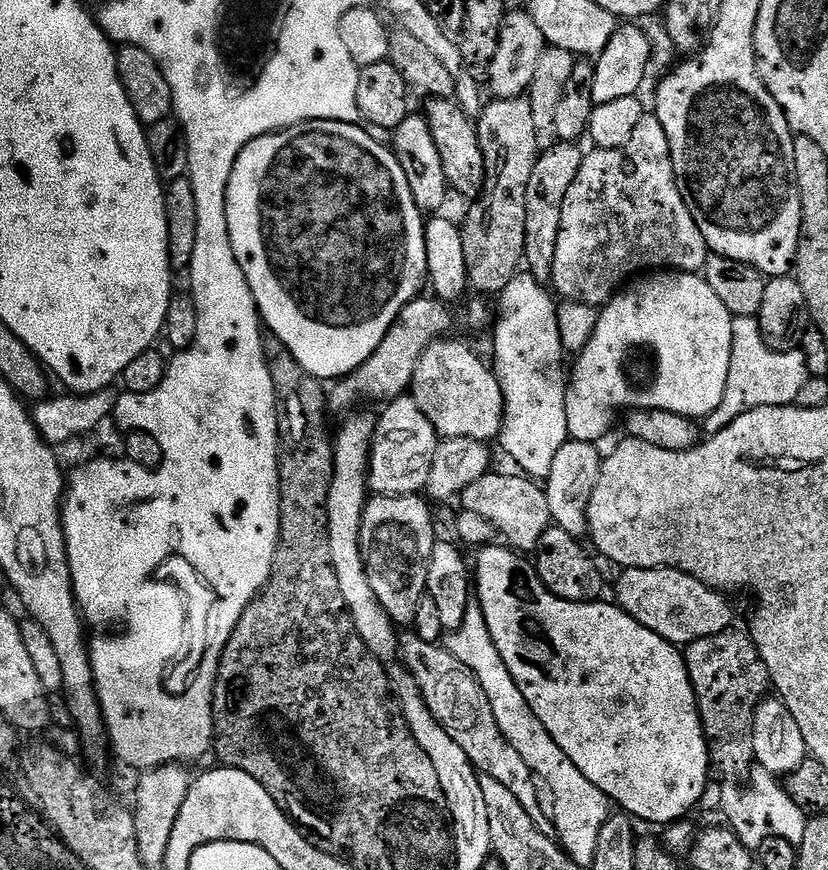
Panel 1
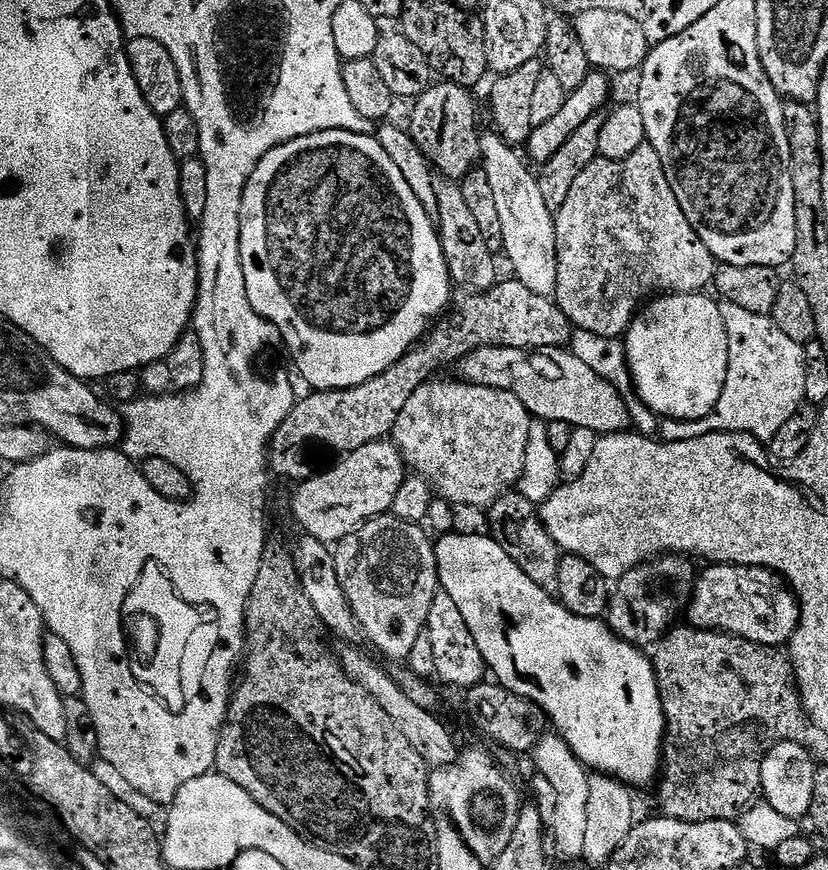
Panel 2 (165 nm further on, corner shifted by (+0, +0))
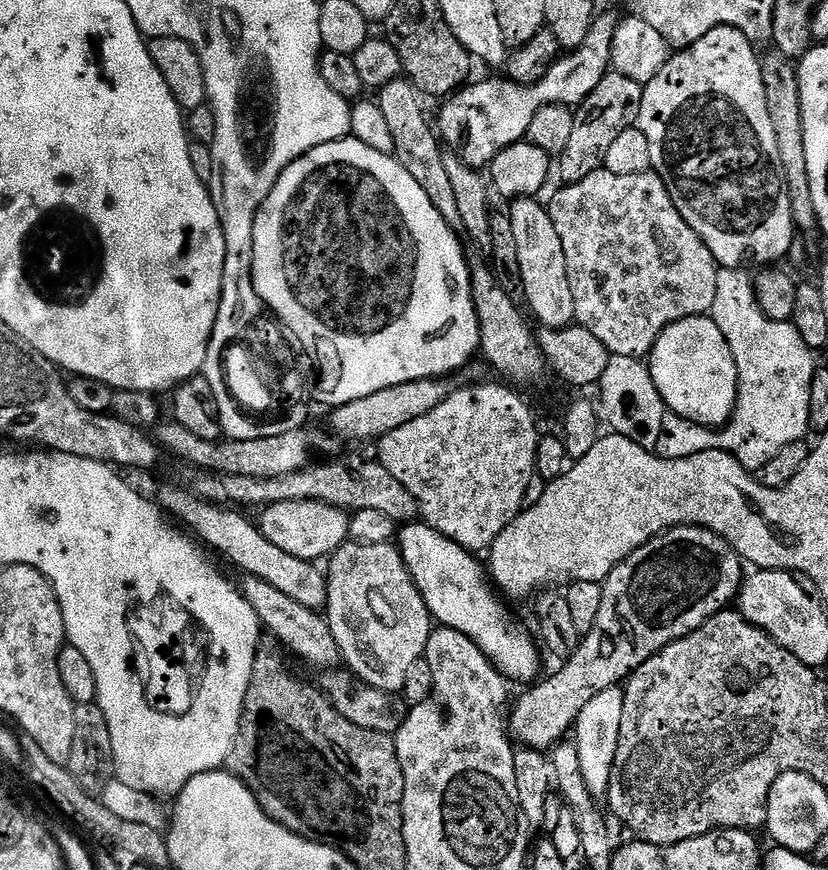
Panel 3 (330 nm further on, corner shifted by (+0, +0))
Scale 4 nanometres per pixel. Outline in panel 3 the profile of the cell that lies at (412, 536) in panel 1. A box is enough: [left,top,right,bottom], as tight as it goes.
[326,542,434,694]

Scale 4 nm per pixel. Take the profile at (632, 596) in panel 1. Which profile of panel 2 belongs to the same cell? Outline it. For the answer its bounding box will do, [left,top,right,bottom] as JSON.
[686,564,800,646]

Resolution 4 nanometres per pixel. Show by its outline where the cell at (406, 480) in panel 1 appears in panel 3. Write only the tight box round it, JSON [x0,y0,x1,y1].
[258,500,349,562]

